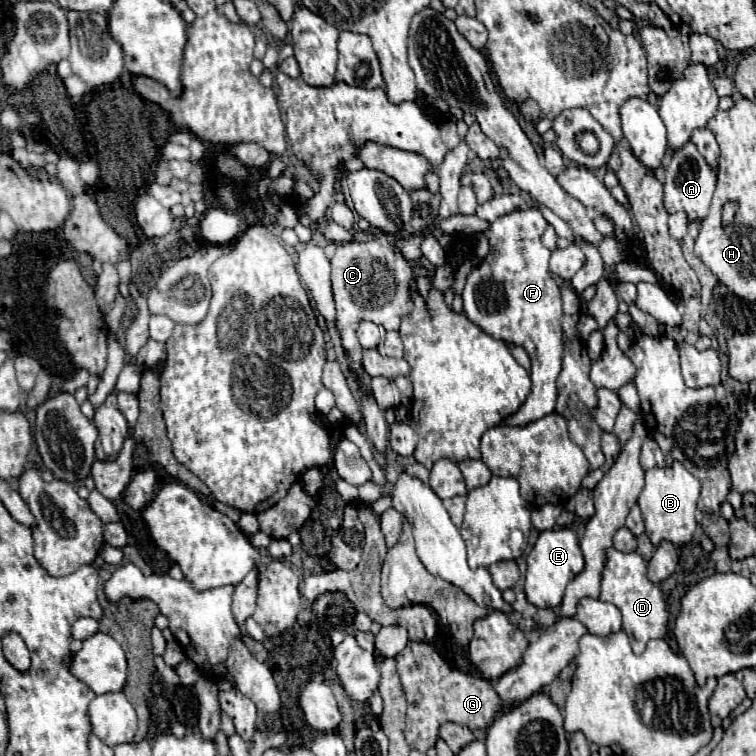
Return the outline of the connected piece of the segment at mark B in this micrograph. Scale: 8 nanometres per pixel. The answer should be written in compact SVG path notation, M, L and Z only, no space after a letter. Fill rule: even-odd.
M678 461L672 467L646 471L646 485L638 497L642 517L646 523L646 535L656 547L660 541L670 541L676 547L688 543L696 529L696 501L700 495L700 481Z

